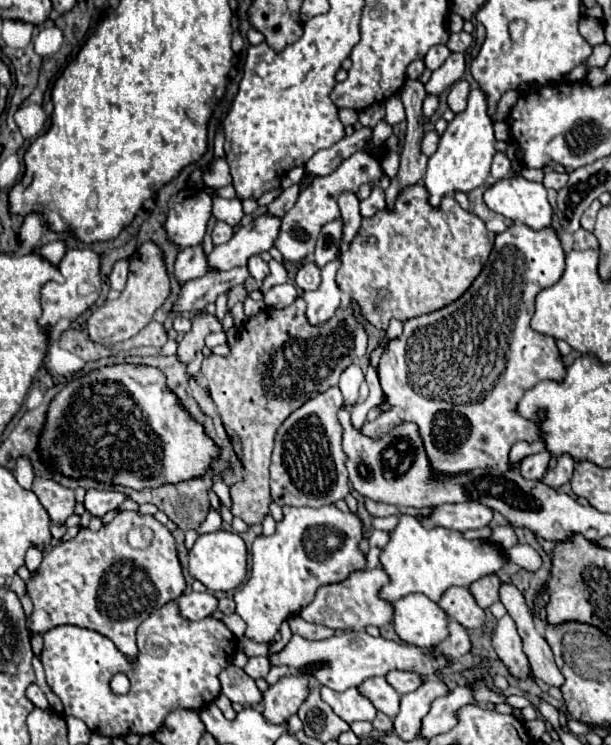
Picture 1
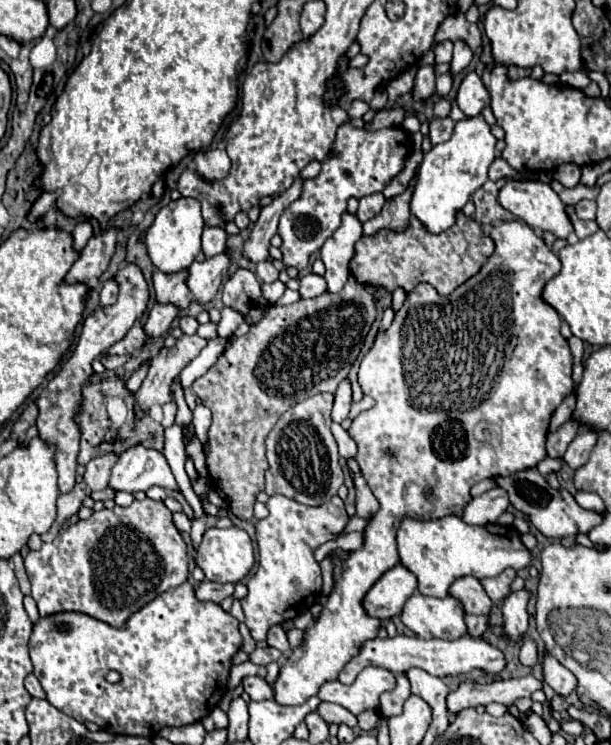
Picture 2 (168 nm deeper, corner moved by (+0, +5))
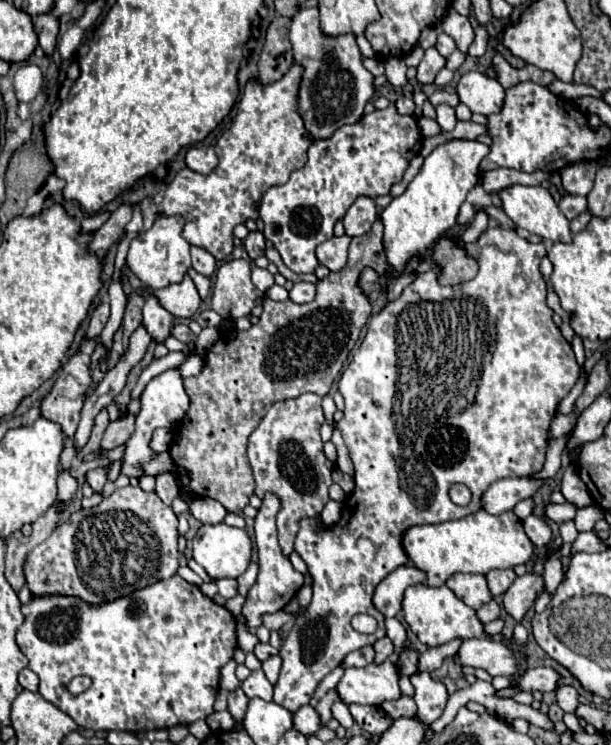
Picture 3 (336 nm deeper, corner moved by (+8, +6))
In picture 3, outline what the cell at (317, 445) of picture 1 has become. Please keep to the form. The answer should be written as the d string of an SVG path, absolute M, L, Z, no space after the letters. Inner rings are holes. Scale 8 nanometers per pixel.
M301 394L299 398L275 402L249 436L247 458L253 468L255 496L263 500L263 496L271 492L281 500L277 530L283 556L293 552L293 540L301 518L321 514L323 506L329 502L331 470L327 468L327 458L323 454L323 442L319 436L323 420L325 416L321 410L321 396Z

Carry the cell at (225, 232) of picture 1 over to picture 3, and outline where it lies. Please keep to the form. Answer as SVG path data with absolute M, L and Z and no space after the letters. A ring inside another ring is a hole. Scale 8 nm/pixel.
M191 246L191 260L193 260L193 270L195 272L211 278L211 274L215 272L217 262L215 262L215 258L207 250L197 248L197 246Z

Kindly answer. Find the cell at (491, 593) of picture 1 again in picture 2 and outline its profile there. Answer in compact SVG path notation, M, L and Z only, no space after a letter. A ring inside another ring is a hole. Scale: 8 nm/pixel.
M505 569L501 575L497 577L489 577L489 579L481 579L487 595L491 601L499 601L509 593L509 585L515 579L515 569Z

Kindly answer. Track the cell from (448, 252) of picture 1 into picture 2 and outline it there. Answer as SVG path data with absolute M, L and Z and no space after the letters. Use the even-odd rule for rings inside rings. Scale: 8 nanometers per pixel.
M461 211L455 225L443 231L443 235L431 235L429 231L423 231L423 227L419 227L419 219L409 219L407 231L377 231L369 237L363 235L355 245L355 255L349 263L349 273L359 279L359 283L363 283L365 287L371 285L375 289L387 289L389 293L393 293L397 287L409 293L419 283L431 283L439 291L439 295L449 295L485 265L485 261L493 253L493 247L493 239L483 231L483 225L471 217L465 217Z

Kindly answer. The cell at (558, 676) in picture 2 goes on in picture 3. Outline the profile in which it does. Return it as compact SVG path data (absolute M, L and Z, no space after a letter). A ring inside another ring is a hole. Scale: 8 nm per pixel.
M559 686L557 688L557 704L565 714L575 714L579 706L579 694L573 686Z

